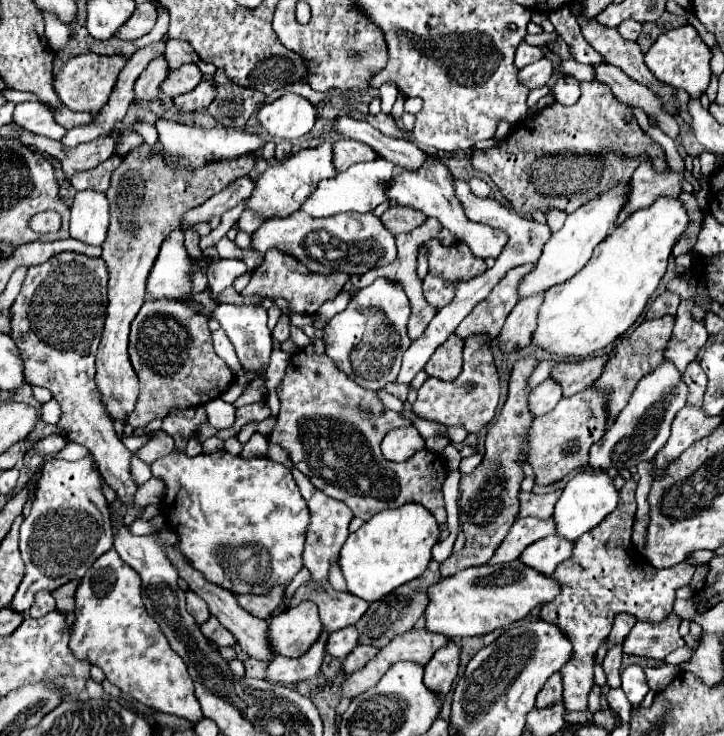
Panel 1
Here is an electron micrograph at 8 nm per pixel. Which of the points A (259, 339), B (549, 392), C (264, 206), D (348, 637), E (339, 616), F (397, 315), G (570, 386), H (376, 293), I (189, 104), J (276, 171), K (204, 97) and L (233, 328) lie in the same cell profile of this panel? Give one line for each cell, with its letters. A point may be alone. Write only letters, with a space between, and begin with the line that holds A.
A L
B
C J
D
E
F H
G
I K

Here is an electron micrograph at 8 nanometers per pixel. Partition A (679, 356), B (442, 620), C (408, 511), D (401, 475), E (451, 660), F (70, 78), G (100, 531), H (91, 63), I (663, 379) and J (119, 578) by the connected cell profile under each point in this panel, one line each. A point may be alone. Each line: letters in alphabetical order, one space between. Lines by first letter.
A
B
C
D
E
F H
G
I
J

